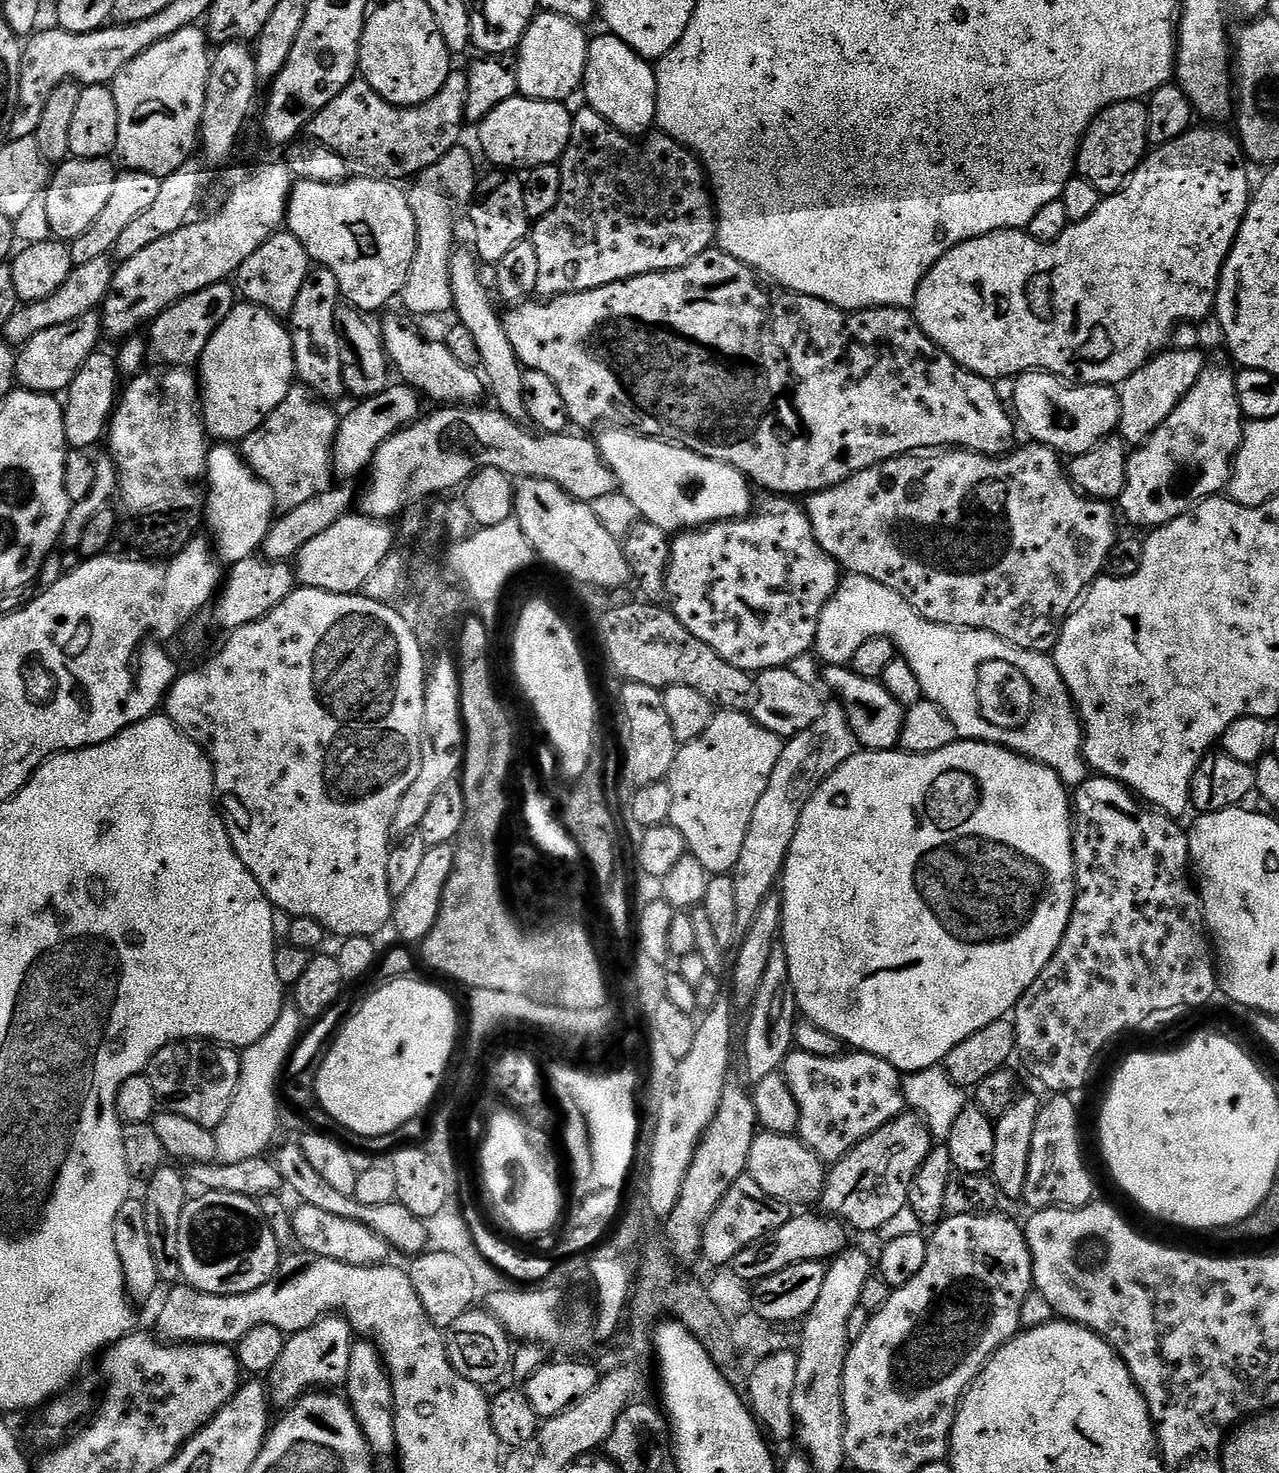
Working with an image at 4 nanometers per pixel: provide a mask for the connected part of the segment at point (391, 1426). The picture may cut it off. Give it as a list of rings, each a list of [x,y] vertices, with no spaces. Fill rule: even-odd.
[[[360,1338],[352,1345],[350,1370],[346,1370],[346,1399],[352,1407],[360,1429],[368,1440],[368,1447],[377,1457],[393,1455],[396,1452],[396,1402],[392,1375],[388,1373],[388,1363],[375,1343]]]

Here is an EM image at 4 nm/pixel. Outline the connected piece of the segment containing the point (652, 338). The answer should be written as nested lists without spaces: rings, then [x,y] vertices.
[[[713,246],[698,254],[698,258],[694,258],[694,262],[685,268],[651,272],[594,290],[553,296],[547,302],[536,302],[540,304],[525,302],[509,307],[502,319],[510,346],[514,346],[514,354],[518,354],[527,371],[546,374],[546,378],[554,381],[554,386],[558,386],[558,391],[562,393],[562,402],[566,402],[569,421],[580,427],[577,429],[588,430],[584,428],[594,427],[599,420],[605,420],[608,426],[631,428],[644,436],[666,440],[706,458],[726,462],[747,476],[757,489],[765,488],[763,491],[768,494],[804,498],[846,482],[846,478],[875,464],[896,456],[920,454],[925,450],[963,450],[997,458],[1013,451],[1017,443],[1017,425],[1013,413],[998,398],[995,383],[984,376],[967,372],[958,362],[954,362],[954,358],[946,355],[921,330],[909,309],[866,308],[863,312],[846,312],[813,296],[787,290],[771,292],[767,283],[760,283],[764,282],[753,268],[726,254],[719,246]]]

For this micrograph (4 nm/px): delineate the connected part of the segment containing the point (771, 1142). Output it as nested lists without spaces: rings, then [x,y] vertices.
[[[761,1131],[756,1135],[754,1142],[750,1146],[747,1175],[752,1176],[754,1182],[758,1182],[758,1186],[762,1186],[762,1190],[766,1190],[766,1194],[778,1198],[783,1204],[789,1206],[797,1206],[796,1204],[804,1204],[800,1206],[812,1206],[815,1200],[817,1203],[823,1197],[826,1183],[826,1165],[823,1160],[819,1160],[806,1147],[803,1140],[795,1135],[780,1136],[777,1132]]]

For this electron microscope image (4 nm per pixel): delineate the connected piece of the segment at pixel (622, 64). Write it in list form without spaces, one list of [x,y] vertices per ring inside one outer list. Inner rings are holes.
[[[611,34],[593,35],[588,42],[588,61],[582,91],[593,108],[619,132],[633,138],[653,131],[656,123],[656,69],[639,56],[622,38]]]

